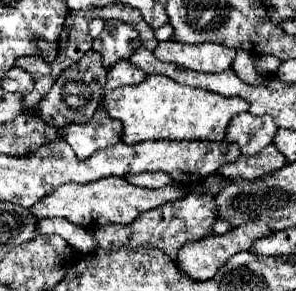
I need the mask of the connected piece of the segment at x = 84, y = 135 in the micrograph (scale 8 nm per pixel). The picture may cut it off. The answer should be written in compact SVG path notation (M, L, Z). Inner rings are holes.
M101 102L95 116L85 124L69 124L59 130L63 138L69 142L69 146L75 150L79 160L89 158L93 152L103 150L107 146L113 146L121 142L123 124L119 120L113 120L107 116L107 108Z

